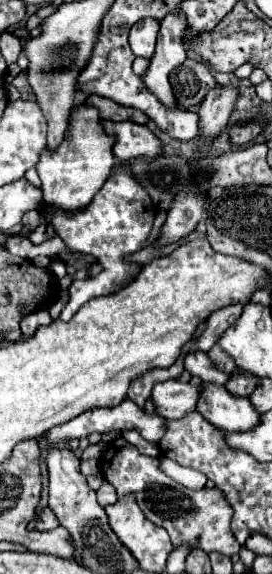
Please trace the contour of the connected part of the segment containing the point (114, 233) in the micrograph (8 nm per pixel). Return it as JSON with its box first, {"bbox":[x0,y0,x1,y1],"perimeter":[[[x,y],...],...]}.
{"bbox":[52,169,156,321],"perimeter":[[[118,169],[104,183],[104,187],[96,193],[96,197],[92,199],[92,203],[88,205],[88,209],[84,213],[78,213],[74,217],[66,217],[62,213],[62,209],[56,209],[52,225],[58,233],[58,237],[64,241],[64,245],[70,251],[94,255],[103,267],[95,277],[76,280],[70,285],[70,289],[68,289],[70,299],[58,317],[60,321],[68,321],[90,299],[110,295],[110,293],[114,293],[116,285],[122,285],[126,279],[130,281],[132,277],[138,275],[142,265],[140,263],[126,263],[126,257],[144,247],[144,243],[152,231],[154,217],[156,217],[156,211],[154,211],[154,203],[152,203],[150,195],[138,183],[134,183],[134,177],[130,173],[126,173],[126,169]]]}

